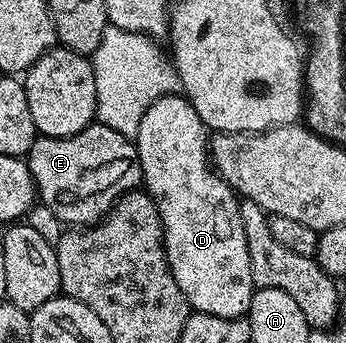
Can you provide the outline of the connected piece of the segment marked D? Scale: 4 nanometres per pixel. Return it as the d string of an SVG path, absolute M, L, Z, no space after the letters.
M182 94L166 95L141 117L141 125L133 137L135 152L143 174L142 186L155 200L155 208L163 222L163 248L167 264L171 267L181 293L188 303L201 313L213 313L217 317L241 319L248 314L251 296L256 290L249 265L249 245L245 241L243 218L239 212L240 196L216 173L209 162L209 131L203 126L197 109Z

